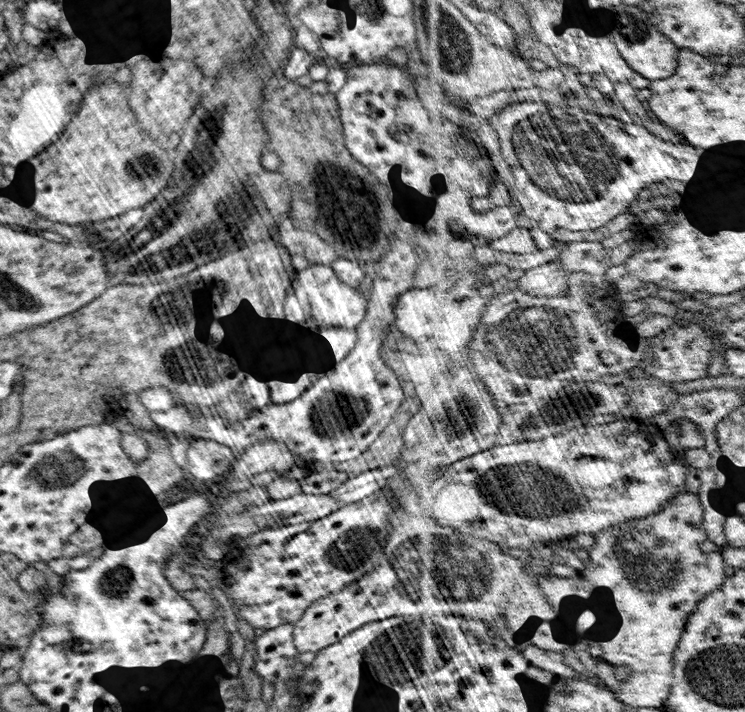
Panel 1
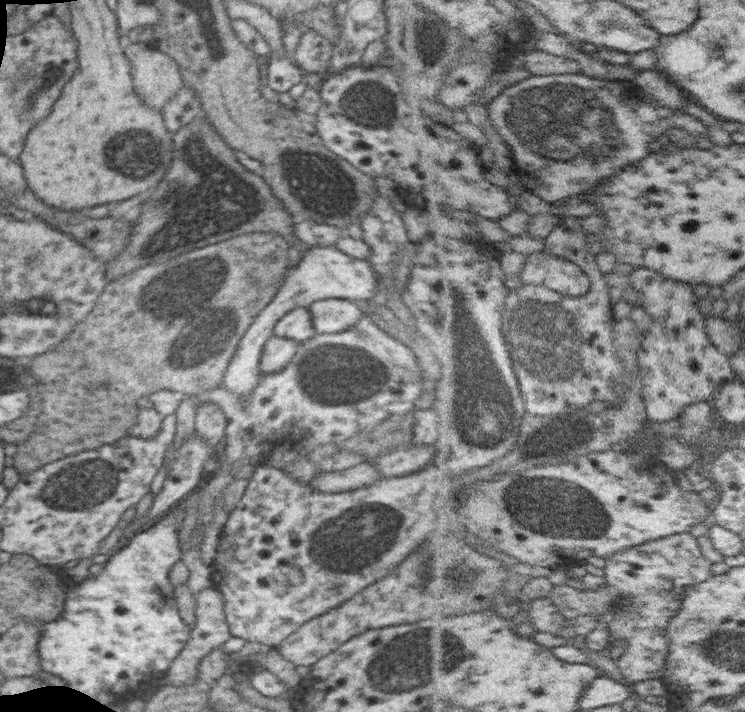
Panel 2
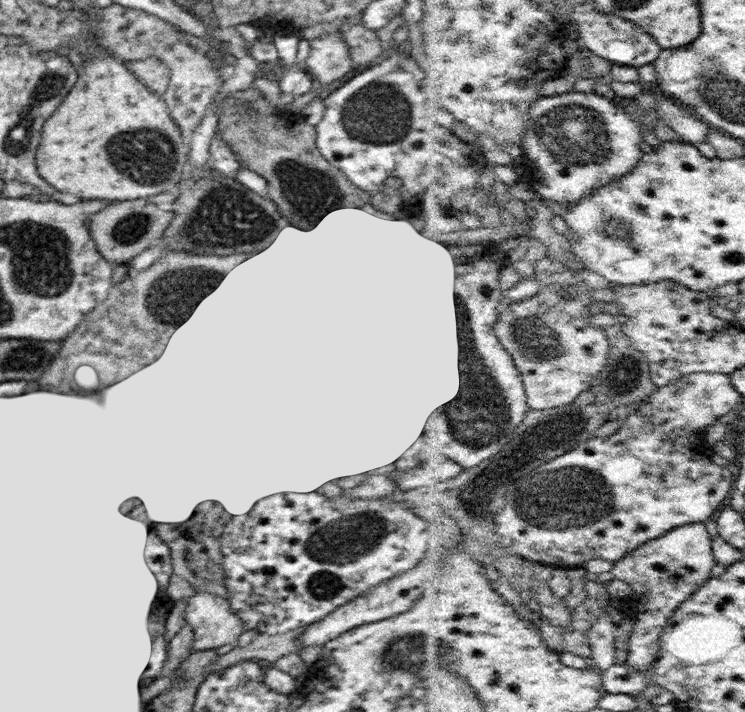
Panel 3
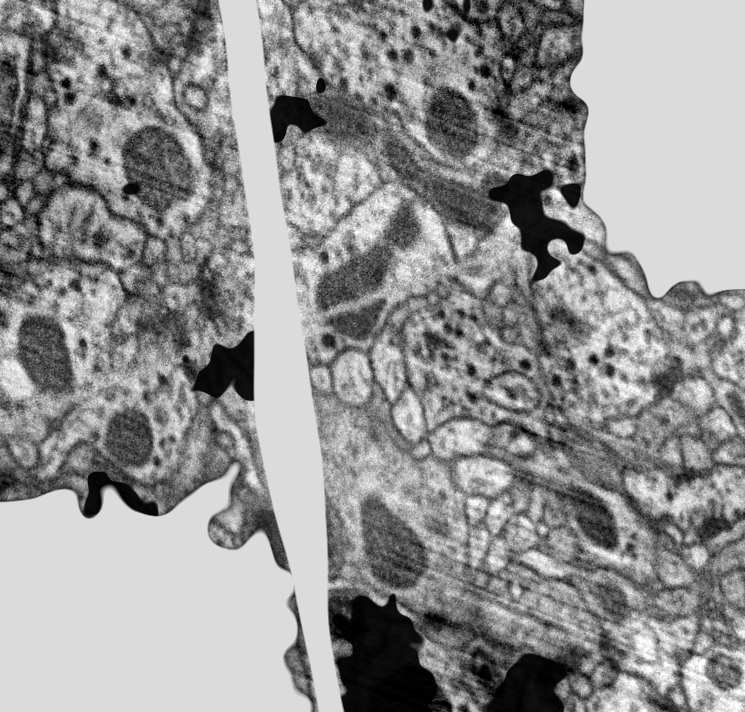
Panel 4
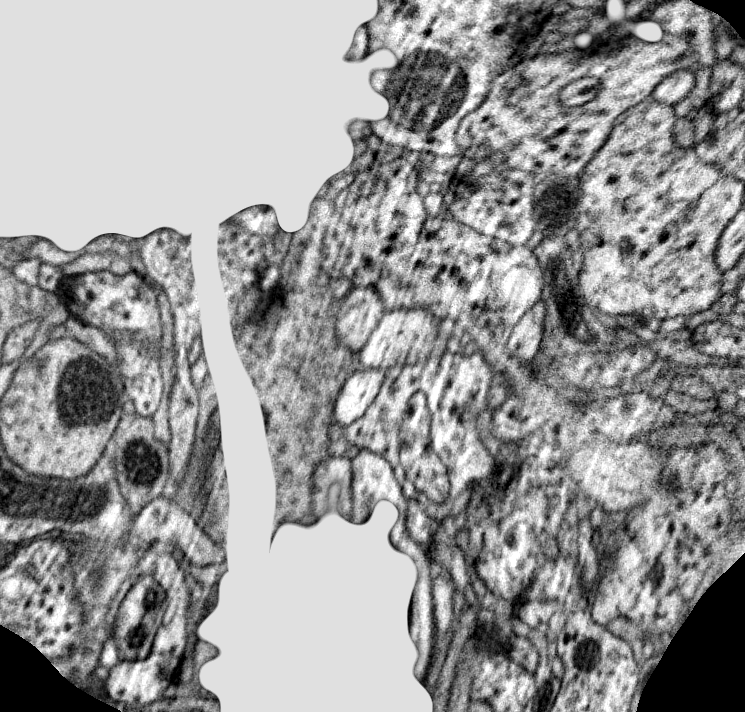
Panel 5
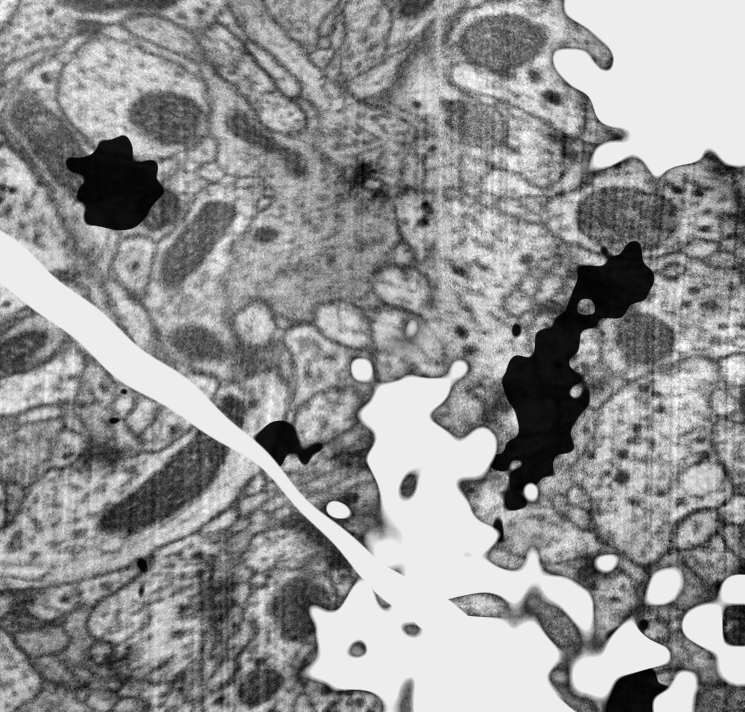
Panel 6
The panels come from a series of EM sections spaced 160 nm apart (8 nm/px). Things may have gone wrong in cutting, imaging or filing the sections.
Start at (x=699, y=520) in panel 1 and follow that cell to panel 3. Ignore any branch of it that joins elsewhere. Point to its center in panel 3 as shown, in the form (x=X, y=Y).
(x=668, y=572)

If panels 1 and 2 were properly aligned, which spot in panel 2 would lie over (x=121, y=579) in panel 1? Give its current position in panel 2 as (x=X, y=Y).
(x=125, y=578)

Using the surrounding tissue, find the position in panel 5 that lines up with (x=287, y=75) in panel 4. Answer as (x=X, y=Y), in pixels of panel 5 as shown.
(x=570, y=125)

